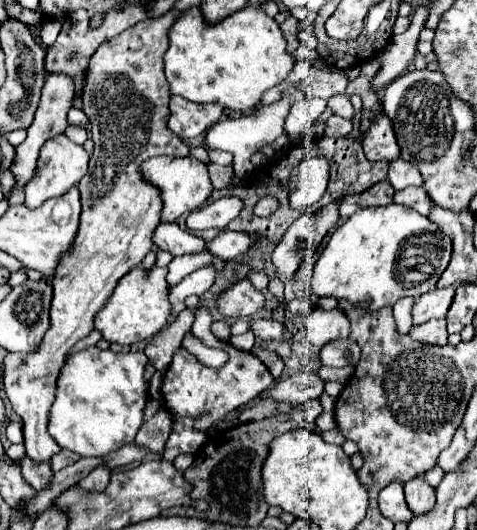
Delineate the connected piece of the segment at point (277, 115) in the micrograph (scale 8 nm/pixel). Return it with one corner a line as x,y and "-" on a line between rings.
288,87
284,91
282,101
274,103
274,105
262,105
258,111
252,111
250,115
242,115
238,119
222,119
216,125
212,125
204,139
202,139
202,147
204,149
220,149
220,151
230,151
234,155
234,167
236,167
236,177
242,179
246,177
246,173
254,171
254,165
250,163
250,157
260,151
264,145
272,143
276,137
280,137
284,133
284,119
292,107
294,101
302,99
302,93
296,87

